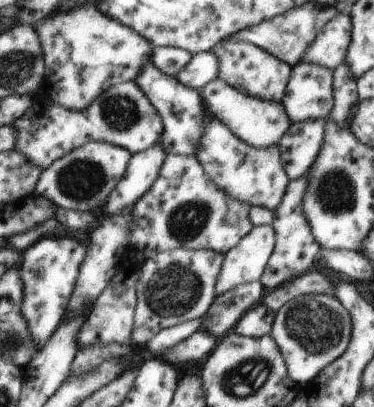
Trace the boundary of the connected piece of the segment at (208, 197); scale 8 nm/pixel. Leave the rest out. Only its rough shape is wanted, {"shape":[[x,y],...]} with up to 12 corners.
{"shape":[[168,154],[133,206],[129,246],[227,254],[251,206],[195,156]]}

